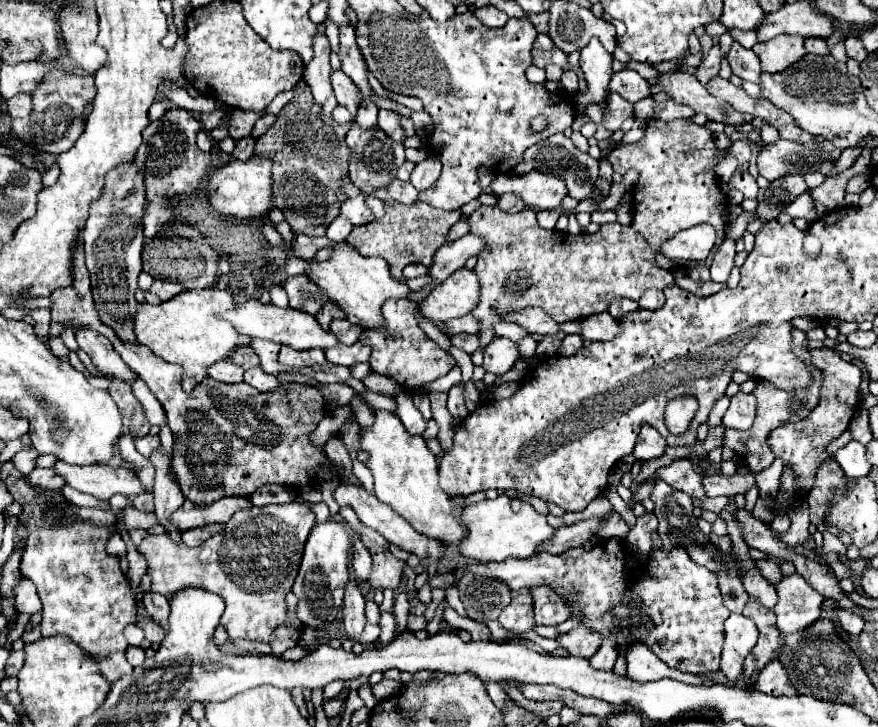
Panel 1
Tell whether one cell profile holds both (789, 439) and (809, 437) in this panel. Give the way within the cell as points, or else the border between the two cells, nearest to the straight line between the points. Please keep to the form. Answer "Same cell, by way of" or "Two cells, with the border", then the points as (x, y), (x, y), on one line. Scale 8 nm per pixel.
Same cell, by way of (799, 446)

